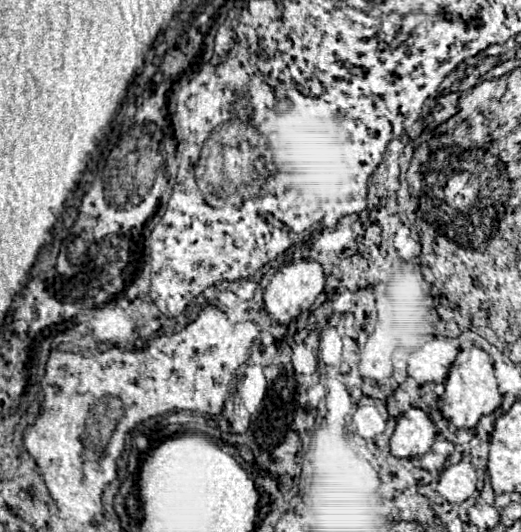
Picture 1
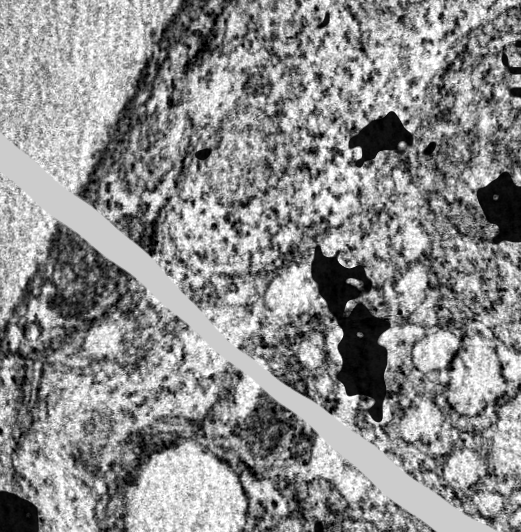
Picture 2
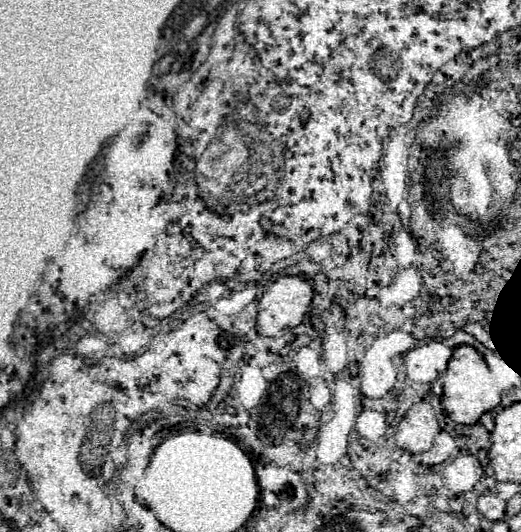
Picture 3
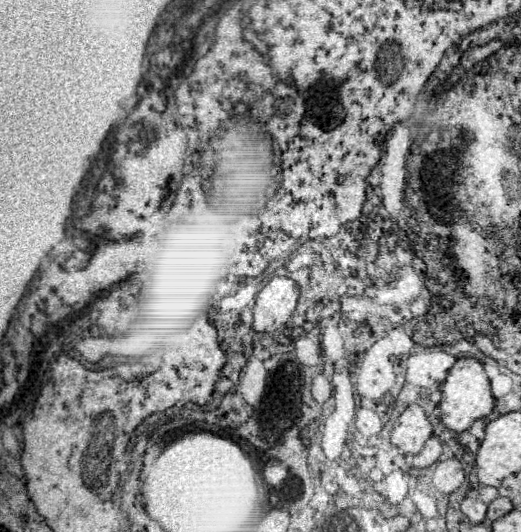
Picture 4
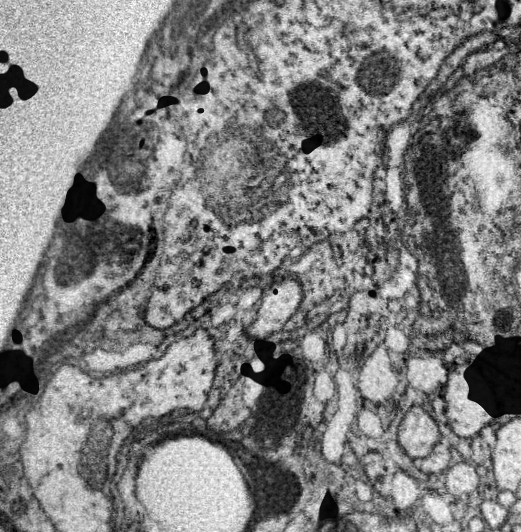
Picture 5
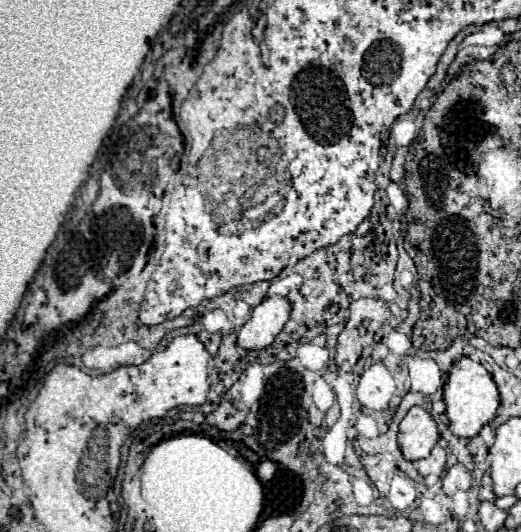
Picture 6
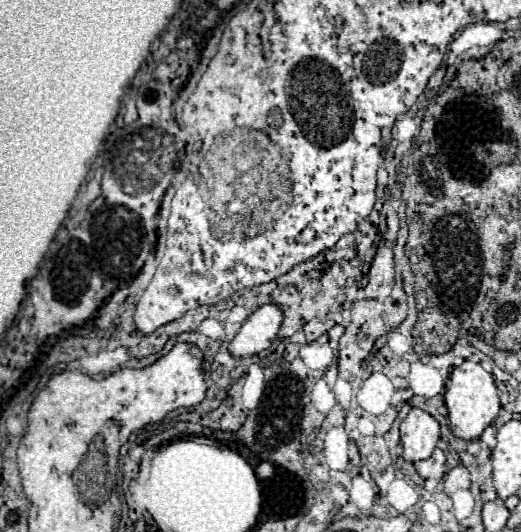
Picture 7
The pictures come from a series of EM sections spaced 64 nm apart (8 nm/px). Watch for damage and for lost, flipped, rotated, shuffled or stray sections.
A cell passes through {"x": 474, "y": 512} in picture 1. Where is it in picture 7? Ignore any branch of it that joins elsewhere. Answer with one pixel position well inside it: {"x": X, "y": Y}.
{"x": 494, "y": 515}

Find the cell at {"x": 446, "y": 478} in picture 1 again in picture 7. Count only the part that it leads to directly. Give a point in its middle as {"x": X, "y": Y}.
{"x": 459, "y": 477}

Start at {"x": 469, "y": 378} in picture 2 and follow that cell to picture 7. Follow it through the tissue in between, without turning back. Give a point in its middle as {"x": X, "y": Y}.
{"x": 473, "y": 400}

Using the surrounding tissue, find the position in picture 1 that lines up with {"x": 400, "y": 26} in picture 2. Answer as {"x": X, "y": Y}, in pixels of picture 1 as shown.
{"x": 394, "y": 48}

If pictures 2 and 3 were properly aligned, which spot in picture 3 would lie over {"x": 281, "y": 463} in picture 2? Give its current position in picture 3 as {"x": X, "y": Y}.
{"x": 288, "y": 453}

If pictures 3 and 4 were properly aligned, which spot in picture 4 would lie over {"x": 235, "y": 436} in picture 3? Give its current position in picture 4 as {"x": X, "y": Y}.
{"x": 238, "y": 435}

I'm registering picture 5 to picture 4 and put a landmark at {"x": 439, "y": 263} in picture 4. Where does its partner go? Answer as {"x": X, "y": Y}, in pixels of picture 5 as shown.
{"x": 431, "y": 258}

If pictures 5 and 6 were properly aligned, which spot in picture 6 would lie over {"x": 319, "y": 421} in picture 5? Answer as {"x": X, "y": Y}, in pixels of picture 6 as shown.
{"x": 319, "y": 424}

